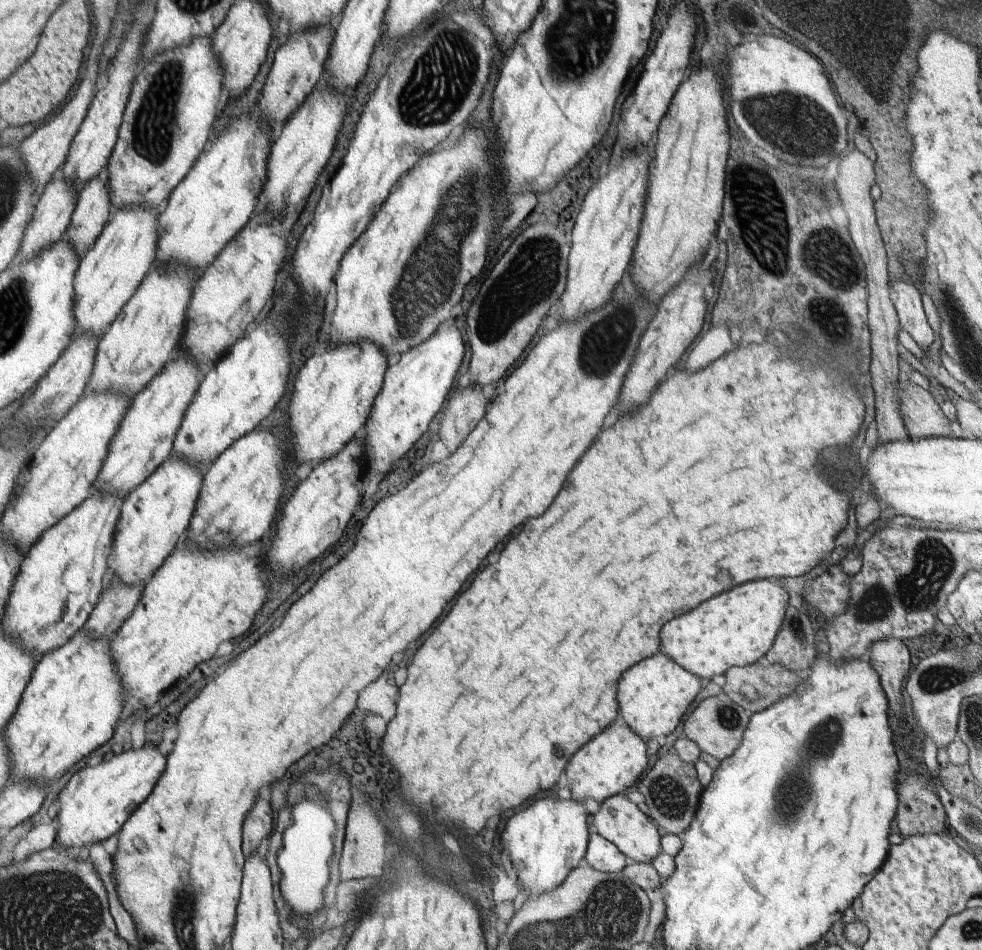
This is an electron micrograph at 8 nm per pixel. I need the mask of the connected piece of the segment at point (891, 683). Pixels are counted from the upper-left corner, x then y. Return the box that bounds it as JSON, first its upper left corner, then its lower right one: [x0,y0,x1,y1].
[867,637,910,713]

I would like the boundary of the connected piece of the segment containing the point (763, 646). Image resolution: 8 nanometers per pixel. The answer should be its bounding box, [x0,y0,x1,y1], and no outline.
[659,579,788,680]

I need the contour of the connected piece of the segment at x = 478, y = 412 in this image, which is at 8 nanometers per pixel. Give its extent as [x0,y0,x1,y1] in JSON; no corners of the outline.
[437,383,486,454]

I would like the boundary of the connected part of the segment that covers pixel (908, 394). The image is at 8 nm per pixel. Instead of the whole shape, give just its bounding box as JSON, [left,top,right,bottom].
[899,377,952,439]

